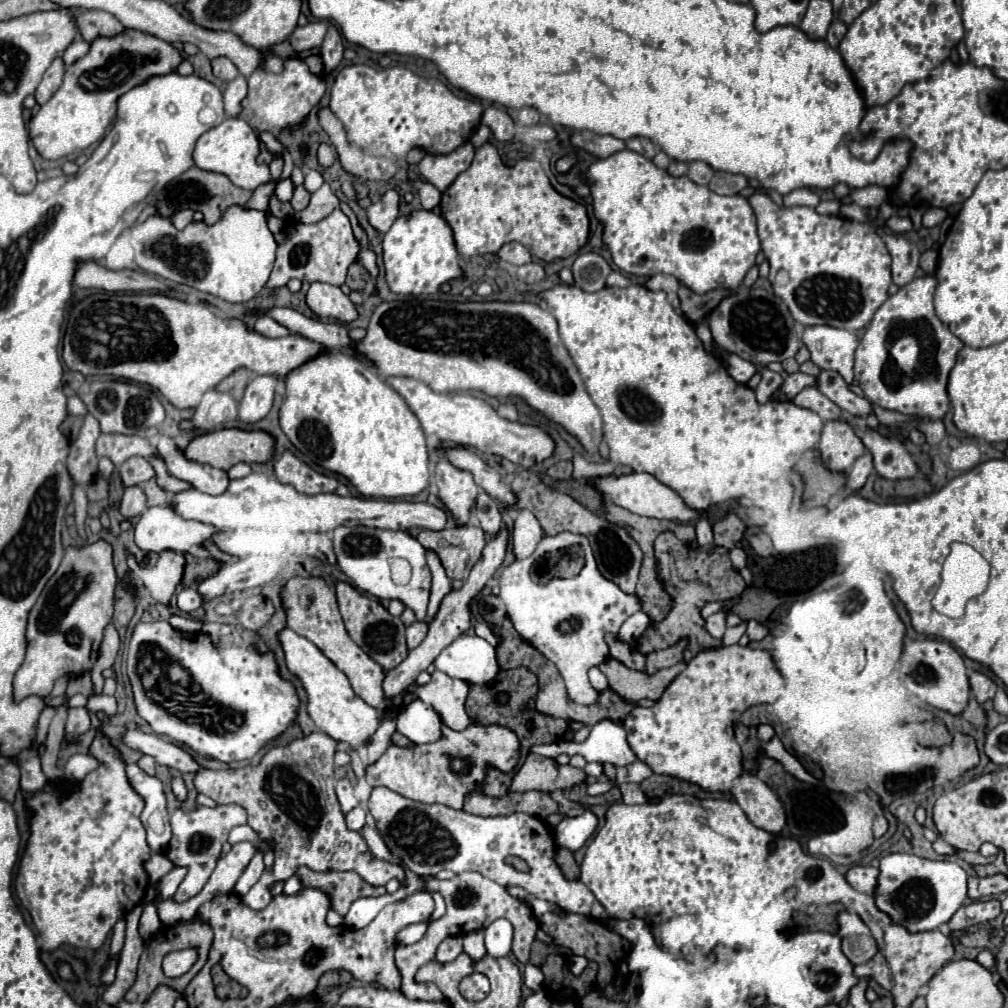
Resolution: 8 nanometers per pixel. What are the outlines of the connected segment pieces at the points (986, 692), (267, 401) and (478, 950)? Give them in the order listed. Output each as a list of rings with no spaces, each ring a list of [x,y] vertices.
[[[974,671],[970,675],[970,689],[972,689],[972,695],[980,703],[984,703],[996,695],[996,683],[982,671]]]
[[[256,375],[244,391],[238,417],[246,423],[254,423],[254,421],[260,421],[262,417],[266,417],[272,407],[272,401],[274,401],[276,383],[278,383],[278,379],[274,375]]]
[[[472,931],[464,935],[464,951],[472,961],[480,961],[484,957],[484,937],[482,931]]]

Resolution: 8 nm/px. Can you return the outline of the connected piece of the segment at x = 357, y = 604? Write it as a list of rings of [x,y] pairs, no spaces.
[[[340,581],[336,585],[336,597],[338,597],[340,613],[344,617],[344,625],[346,625],[346,629],[350,629],[352,641],[360,649],[364,649],[364,653],[370,655],[376,663],[380,663],[384,671],[390,671],[390,669],[398,667],[408,655],[406,637],[404,637],[404,629],[406,629],[404,623],[398,617],[390,615],[380,601],[372,601],[376,597],[370,597],[370,595],[362,593],[360,589],[356,589],[350,583]]]

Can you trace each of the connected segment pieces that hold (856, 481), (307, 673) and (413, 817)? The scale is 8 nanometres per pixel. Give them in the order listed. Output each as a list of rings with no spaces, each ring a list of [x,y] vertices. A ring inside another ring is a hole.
[[[866,451],[862,457],[856,459],[854,467],[848,473],[848,489],[860,489],[866,481],[866,477],[870,475],[870,471],[874,469],[874,461],[872,461],[872,453]]]
[[[284,629],[280,633],[280,641],[286,653],[288,669],[300,677],[304,689],[308,691],[308,713],[314,719],[318,731],[350,747],[370,743],[370,737],[380,727],[380,711],[358,699],[350,687],[348,677],[312,641],[296,635],[292,629]]]
[[[374,787],[368,807],[388,849],[402,859],[406,867],[420,875],[436,875],[442,869],[454,873],[478,871],[498,885],[522,887],[538,899],[564,907],[568,913],[608,919],[608,913],[604,913],[602,905],[582,881],[568,881],[564,877],[562,869],[554,861],[558,851],[556,839],[548,825],[538,817],[526,813],[512,813],[508,817],[476,817],[446,805],[426,805],[406,799],[388,787]],[[506,855],[518,855],[530,865],[530,871],[516,871],[506,863]]]

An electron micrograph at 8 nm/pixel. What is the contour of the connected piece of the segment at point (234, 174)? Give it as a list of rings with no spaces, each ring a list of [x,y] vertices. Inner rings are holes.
[[[228,117],[220,125],[208,129],[196,143],[194,149],[194,163],[196,167],[204,171],[214,171],[214,173],[224,173],[234,185],[240,185],[242,189],[256,189],[260,185],[272,183],[272,175],[268,171],[266,163],[258,163],[260,155],[260,141],[256,131],[242,119],[238,117]]]

